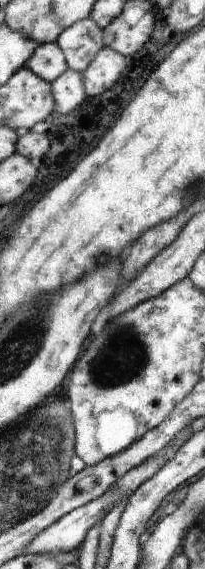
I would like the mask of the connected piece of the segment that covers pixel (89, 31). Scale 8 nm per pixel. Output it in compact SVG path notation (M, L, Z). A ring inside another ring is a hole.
M90 17L63 30L56 42L65 52L69 69L82 74L103 47L104 35L105 31Z

